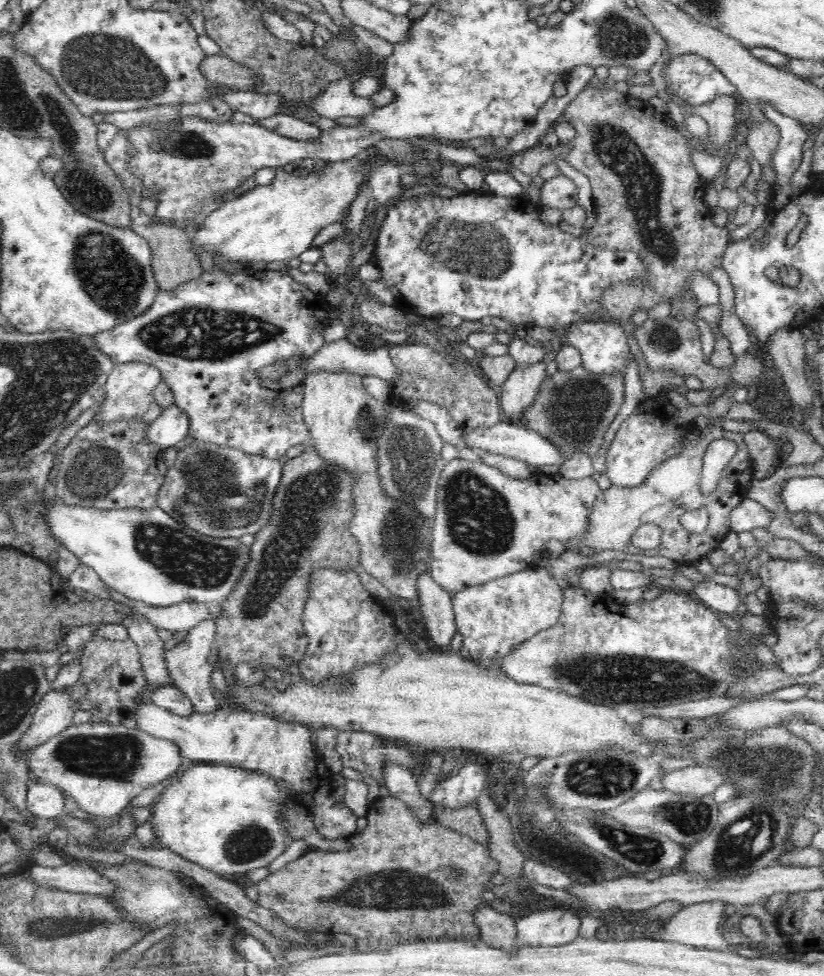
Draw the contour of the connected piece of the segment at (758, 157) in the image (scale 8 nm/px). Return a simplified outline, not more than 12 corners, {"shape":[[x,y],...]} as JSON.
{"shape":[[770,120],[751,125],[743,136],[751,156],[762,168],[781,136]]}

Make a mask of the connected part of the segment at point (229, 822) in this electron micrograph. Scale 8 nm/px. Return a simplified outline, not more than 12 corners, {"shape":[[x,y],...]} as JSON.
{"shape":[[194,764],[158,798],[154,842],[218,876],[288,848],[287,784]]}

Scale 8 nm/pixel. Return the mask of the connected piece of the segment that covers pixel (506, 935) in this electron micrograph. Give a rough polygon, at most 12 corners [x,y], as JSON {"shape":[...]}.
{"shape":[[482,905],[475,923],[482,942],[518,952],[514,917]]}

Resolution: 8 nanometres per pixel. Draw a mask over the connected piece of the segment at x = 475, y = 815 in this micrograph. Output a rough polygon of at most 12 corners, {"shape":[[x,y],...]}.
{"shape":[[475,802],[436,808],[442,827],[488,846],[489,833]]}

